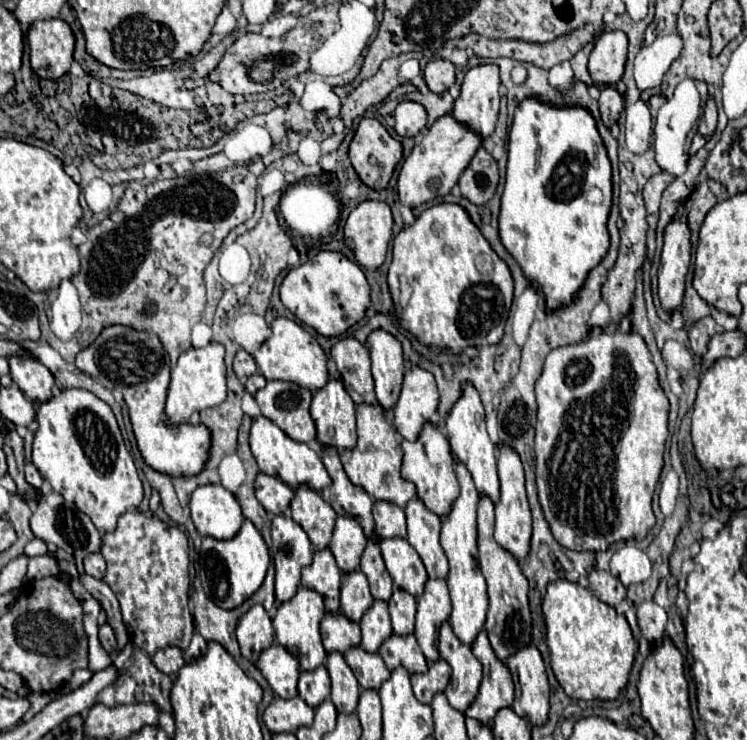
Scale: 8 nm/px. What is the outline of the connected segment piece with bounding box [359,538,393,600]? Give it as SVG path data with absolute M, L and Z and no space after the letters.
M373 538L367 540L367 546L363 550L359 568L369 580L373 598L389 600L393 580L391 580L391 576L389 576L389 572L385 568L385 562L383 562L383 556L381 556L381 548L379 548L379 540L373 540Z

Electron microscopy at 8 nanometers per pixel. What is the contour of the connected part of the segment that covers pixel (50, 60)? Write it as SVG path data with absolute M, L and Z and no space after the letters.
M35 20L27 32L27 42L31 48L31 68L37 76L57 80L69 70L75 38L65 20Z

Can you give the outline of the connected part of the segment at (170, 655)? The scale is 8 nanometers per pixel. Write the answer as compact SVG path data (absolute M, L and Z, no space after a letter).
M173 646L161 648L153 656L153 664L165 674L175 674L177 668L181 668L181 664L185 664L183 652L179 648L173 648Z

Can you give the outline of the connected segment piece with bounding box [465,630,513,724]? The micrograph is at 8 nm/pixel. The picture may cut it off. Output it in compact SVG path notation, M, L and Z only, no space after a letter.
M481 630L477 640L473 642L473 654L483 664L483 680L479 686L479 694L465 710L465 716L489 724L499 708L513 704L513 678L507 664L493 656L493 648L489 648L485 630Z

